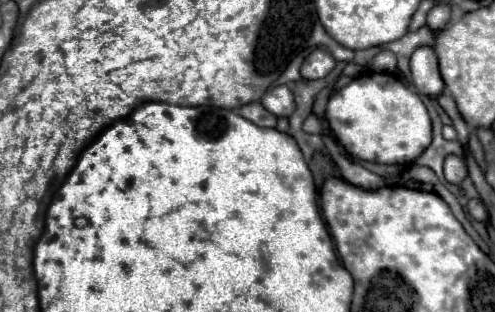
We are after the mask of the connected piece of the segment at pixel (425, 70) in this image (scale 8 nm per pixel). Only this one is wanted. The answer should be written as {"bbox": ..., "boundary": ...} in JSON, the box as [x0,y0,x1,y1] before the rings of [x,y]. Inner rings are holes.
{"bbox":[411,46,445,98],"boundary":[[[421,46],[413,52],[411,74],[413,74],[413,84],[421,94],[429,98],[439,98],[443,94],[445,84],[439,74],[435,50],[431,46]]]}

